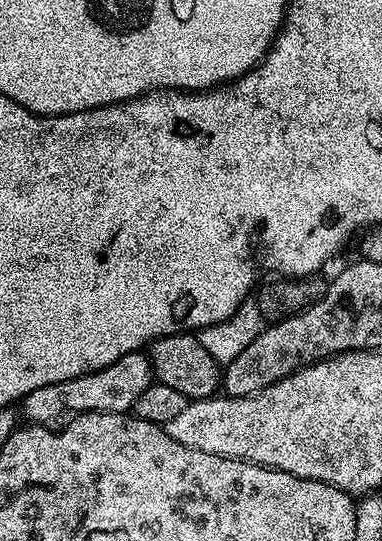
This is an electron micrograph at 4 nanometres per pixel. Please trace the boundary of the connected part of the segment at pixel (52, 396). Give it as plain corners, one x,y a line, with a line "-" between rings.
137,351
130,355
122,355
118,363
110,363
110,367
102,371
83,373
81,377
66,379
62,383
50,383
46,387
38,387
38,391
30,391
30,395
24,397
22,408
31,424
56,427
69,415
77,413
129,412
135,406
137,399
151,390
148,389
151,385
154,385
152,362
149,361
147,352

